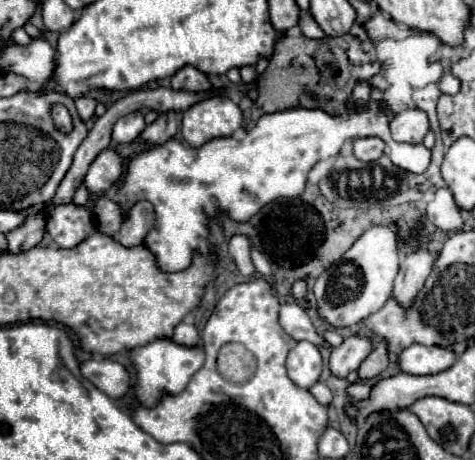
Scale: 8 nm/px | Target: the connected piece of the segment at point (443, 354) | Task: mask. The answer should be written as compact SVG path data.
M411 345L399 353L397 365L403 373L411 375L433 375L449 369L455 361L455 353L443 347L427 347L427 345Z

